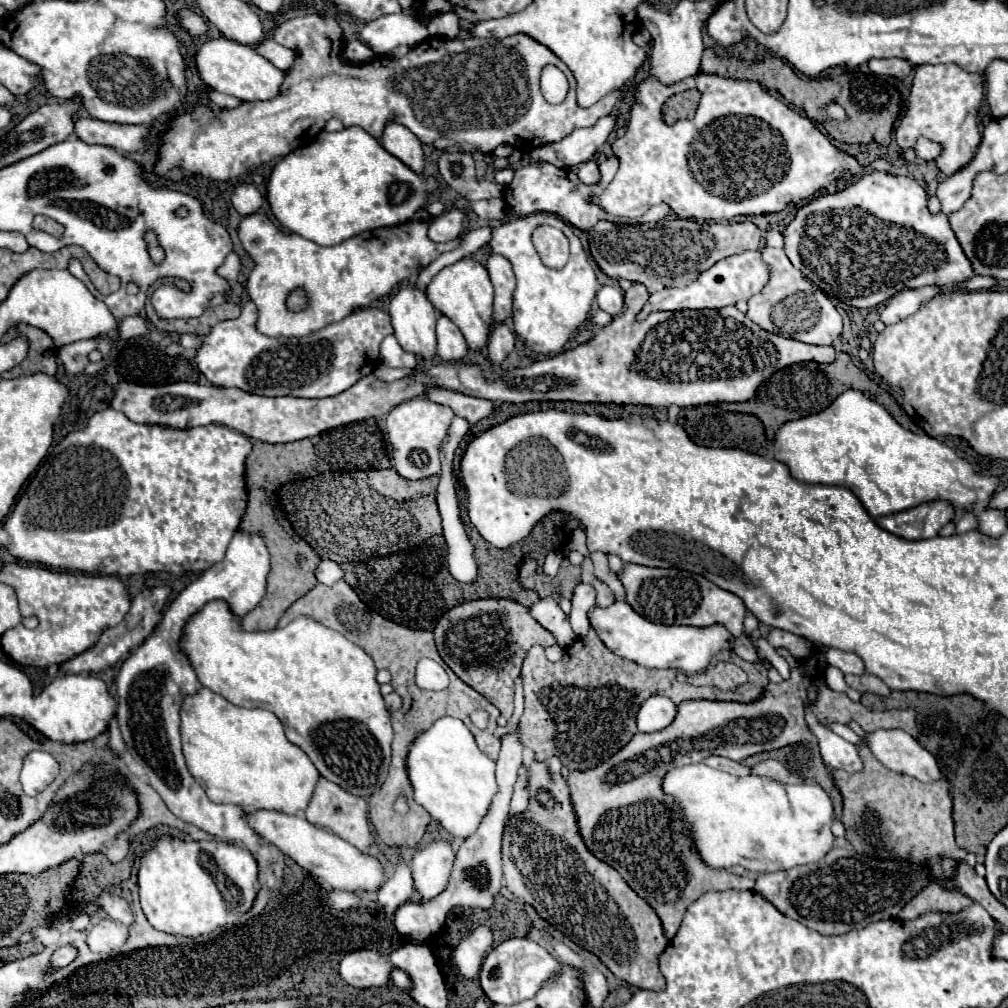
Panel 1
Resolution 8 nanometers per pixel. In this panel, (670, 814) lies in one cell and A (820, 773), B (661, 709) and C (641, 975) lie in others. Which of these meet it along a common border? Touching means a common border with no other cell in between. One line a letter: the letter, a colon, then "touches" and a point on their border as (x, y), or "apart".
A: touches (778, 749)
B: touches (664, 727)
C: touches (611, 865)

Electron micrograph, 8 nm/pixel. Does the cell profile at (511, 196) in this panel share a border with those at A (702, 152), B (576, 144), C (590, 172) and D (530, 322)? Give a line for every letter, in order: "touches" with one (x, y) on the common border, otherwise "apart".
A: touches (604, 189)
B: touches (550, 163)
C: touches (584, 181)
D: touches (546, 212)

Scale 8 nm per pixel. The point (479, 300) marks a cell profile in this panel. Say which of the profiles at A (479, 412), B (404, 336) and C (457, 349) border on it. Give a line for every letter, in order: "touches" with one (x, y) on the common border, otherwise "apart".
A: apart
B: touches (431, 303)
C: touches (457, 327)

